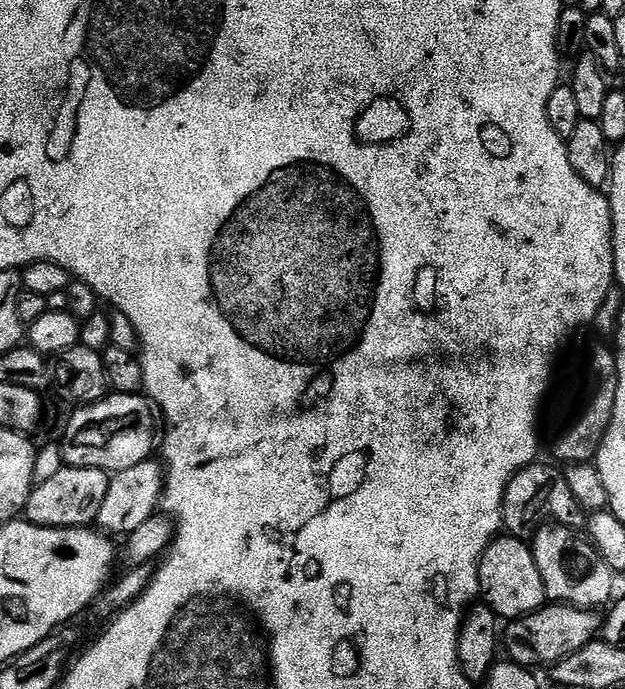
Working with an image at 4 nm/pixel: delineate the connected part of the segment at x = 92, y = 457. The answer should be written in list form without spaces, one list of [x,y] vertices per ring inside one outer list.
[[[130,392],[108,394],[97,404],[86,404],[73,412],[76,413],[64,428],[64,440],[59,441],[67,467],[97,468],[111,474],[130,470],[130,466],[138,466],[138,462],[149,459],[155,448],[157,451],[158,416],[143,395]]]

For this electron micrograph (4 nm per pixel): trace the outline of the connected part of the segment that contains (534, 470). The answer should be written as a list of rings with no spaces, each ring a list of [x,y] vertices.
[[[537,462],[528,464],[510,482],[504,491],[502,514],[503,531],[509,536],[516,536],[525,542],[531,541],[539,528],[545,524],[564,524],[567,528],[583,529],[586,524],[586,513],[578,506],[563,471],[559,467],[551,468],[548,464]]]

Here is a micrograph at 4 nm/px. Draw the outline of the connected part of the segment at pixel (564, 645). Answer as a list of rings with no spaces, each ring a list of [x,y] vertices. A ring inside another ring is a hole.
[[[545,603],[537,612],[511,621],[502,632],[502,648],[508,651],[507,659],[523,668],[540,670],[540,667],[551,666],[562,662],[570,654],[582,650],[582,646],[597,639],[602,628],[602,616],[591,608],[575,608],[573,604]]]

